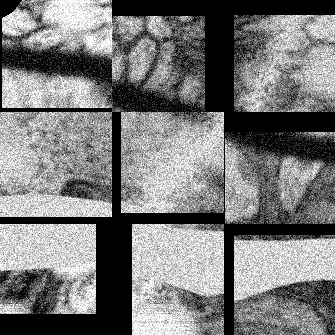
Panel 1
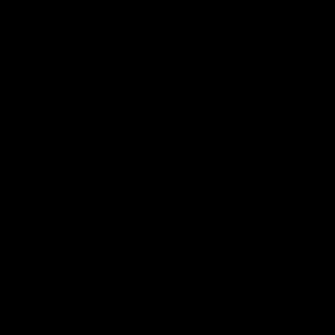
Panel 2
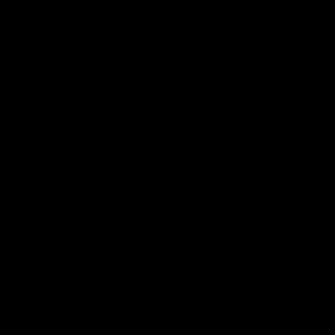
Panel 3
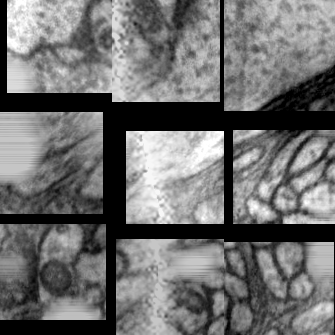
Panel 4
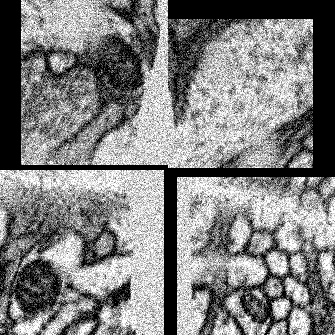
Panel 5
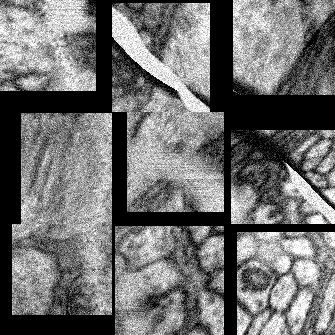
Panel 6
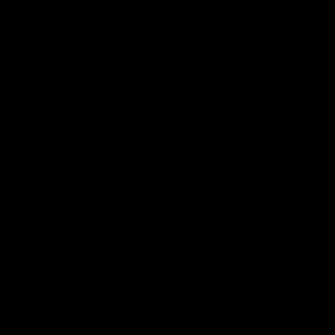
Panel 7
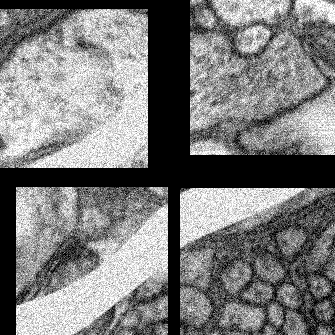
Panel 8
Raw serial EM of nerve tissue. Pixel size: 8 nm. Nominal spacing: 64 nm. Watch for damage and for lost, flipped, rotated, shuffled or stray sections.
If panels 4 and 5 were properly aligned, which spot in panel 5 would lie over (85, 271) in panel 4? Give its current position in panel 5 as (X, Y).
(69, 279)

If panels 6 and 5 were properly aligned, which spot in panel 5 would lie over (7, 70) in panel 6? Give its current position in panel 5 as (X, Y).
(49, 44)

